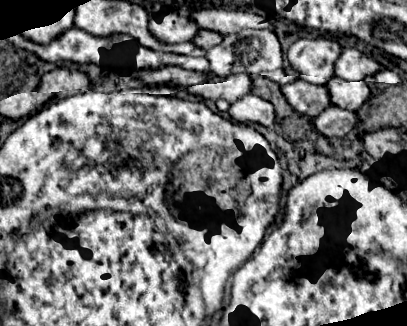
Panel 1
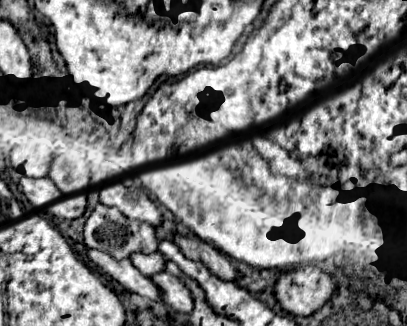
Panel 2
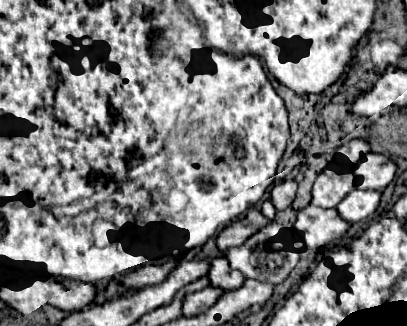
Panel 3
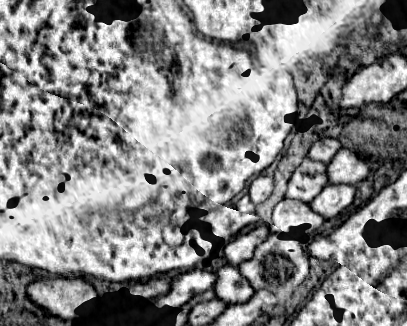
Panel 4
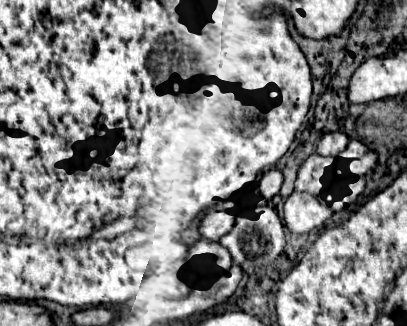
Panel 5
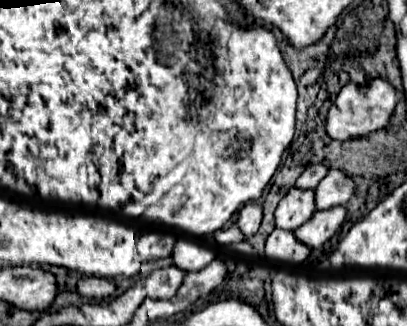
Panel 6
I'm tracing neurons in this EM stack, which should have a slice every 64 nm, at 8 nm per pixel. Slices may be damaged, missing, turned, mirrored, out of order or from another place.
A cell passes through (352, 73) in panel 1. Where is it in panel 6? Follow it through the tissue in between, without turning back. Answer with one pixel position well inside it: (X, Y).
(316, 233)

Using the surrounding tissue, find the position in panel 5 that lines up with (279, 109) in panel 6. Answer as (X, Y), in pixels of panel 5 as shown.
(294, 84)

